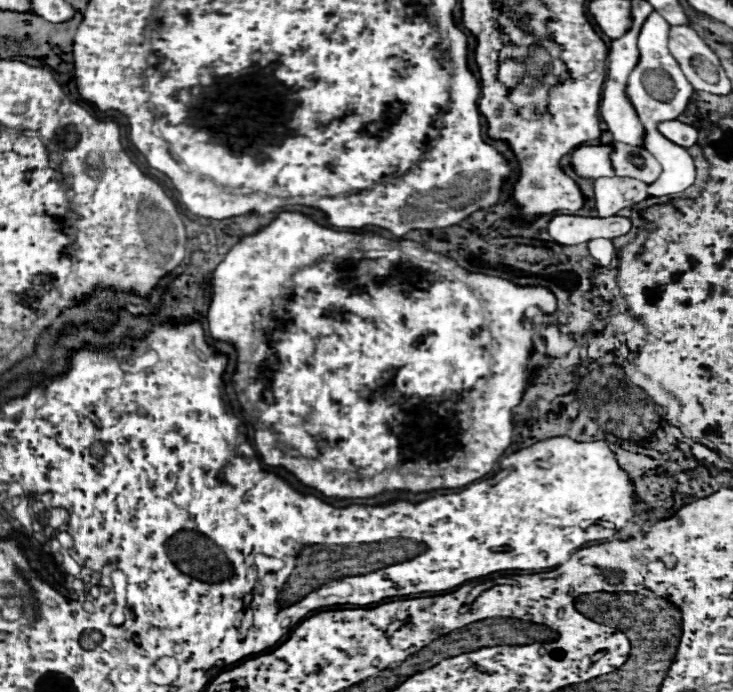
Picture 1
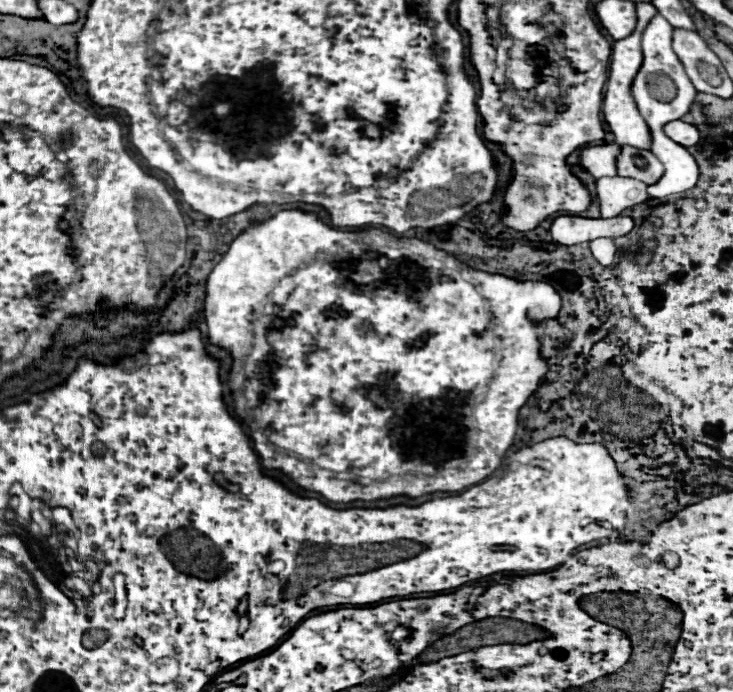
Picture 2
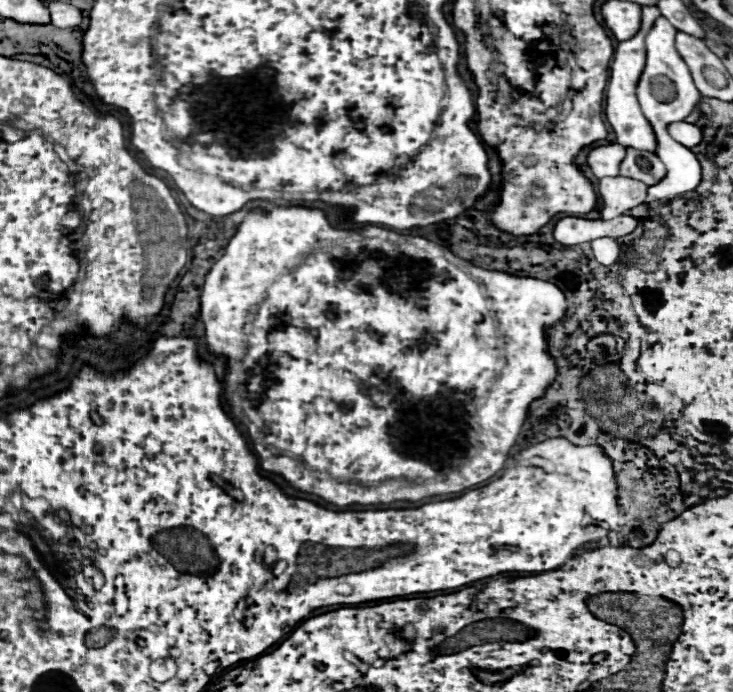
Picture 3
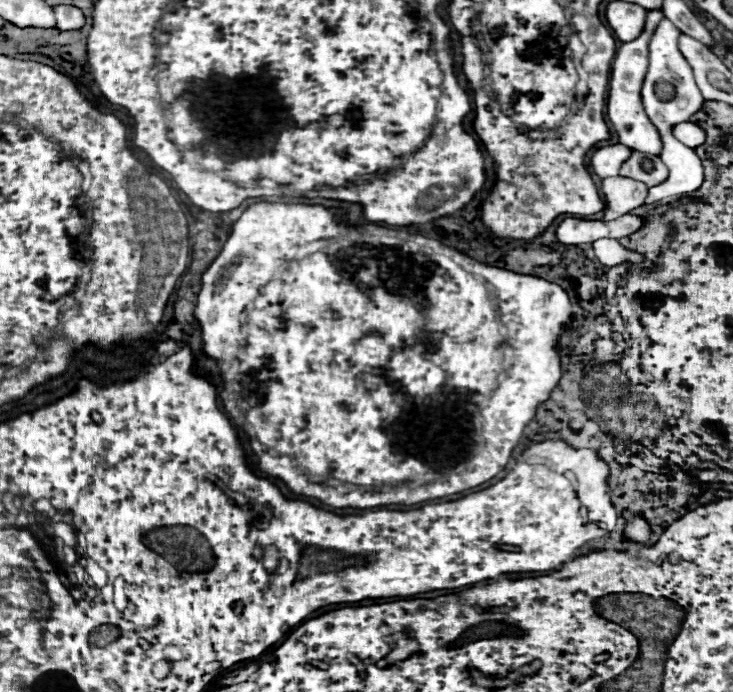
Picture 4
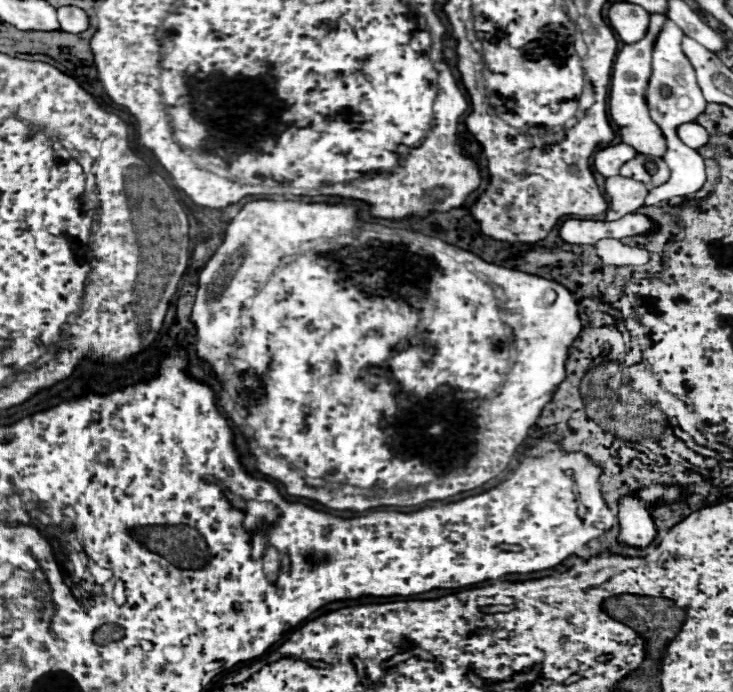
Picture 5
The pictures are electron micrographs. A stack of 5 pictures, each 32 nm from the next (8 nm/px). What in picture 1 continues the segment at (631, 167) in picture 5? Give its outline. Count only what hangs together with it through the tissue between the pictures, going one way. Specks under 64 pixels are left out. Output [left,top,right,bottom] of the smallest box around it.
[612,142,660,184]

